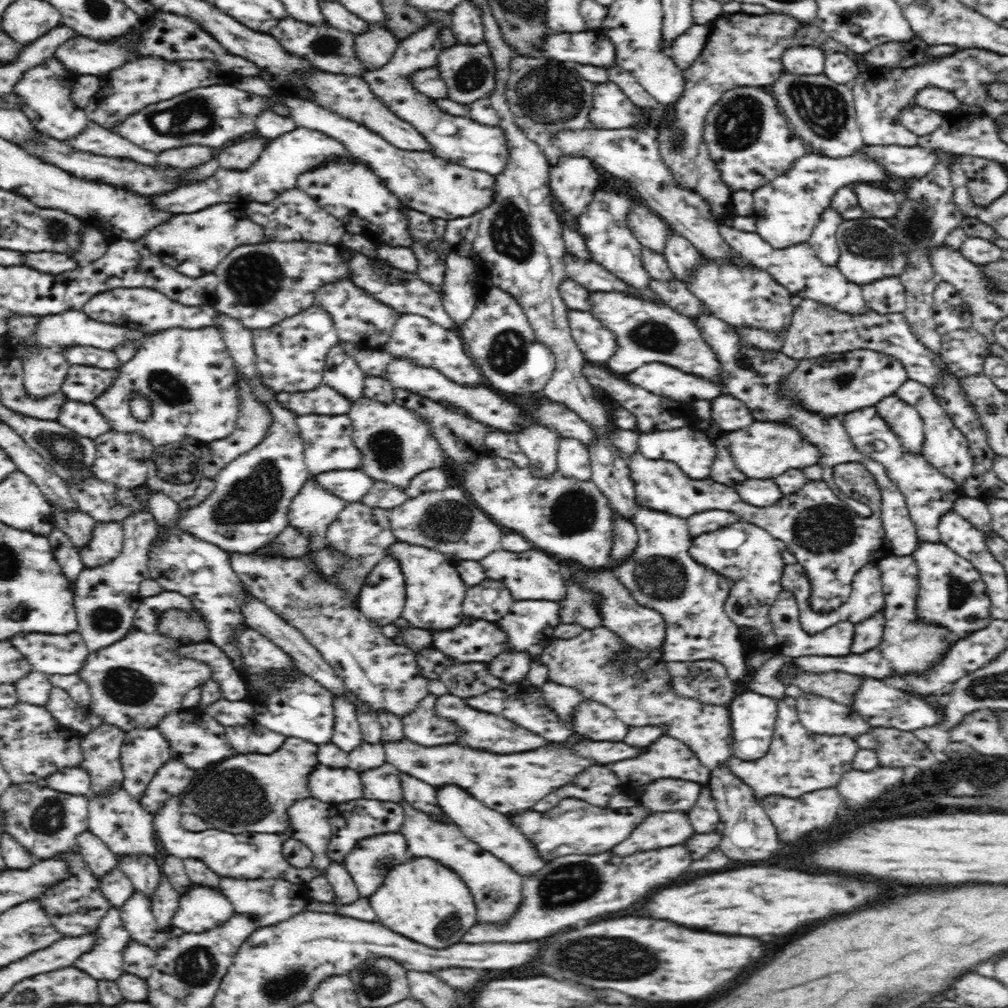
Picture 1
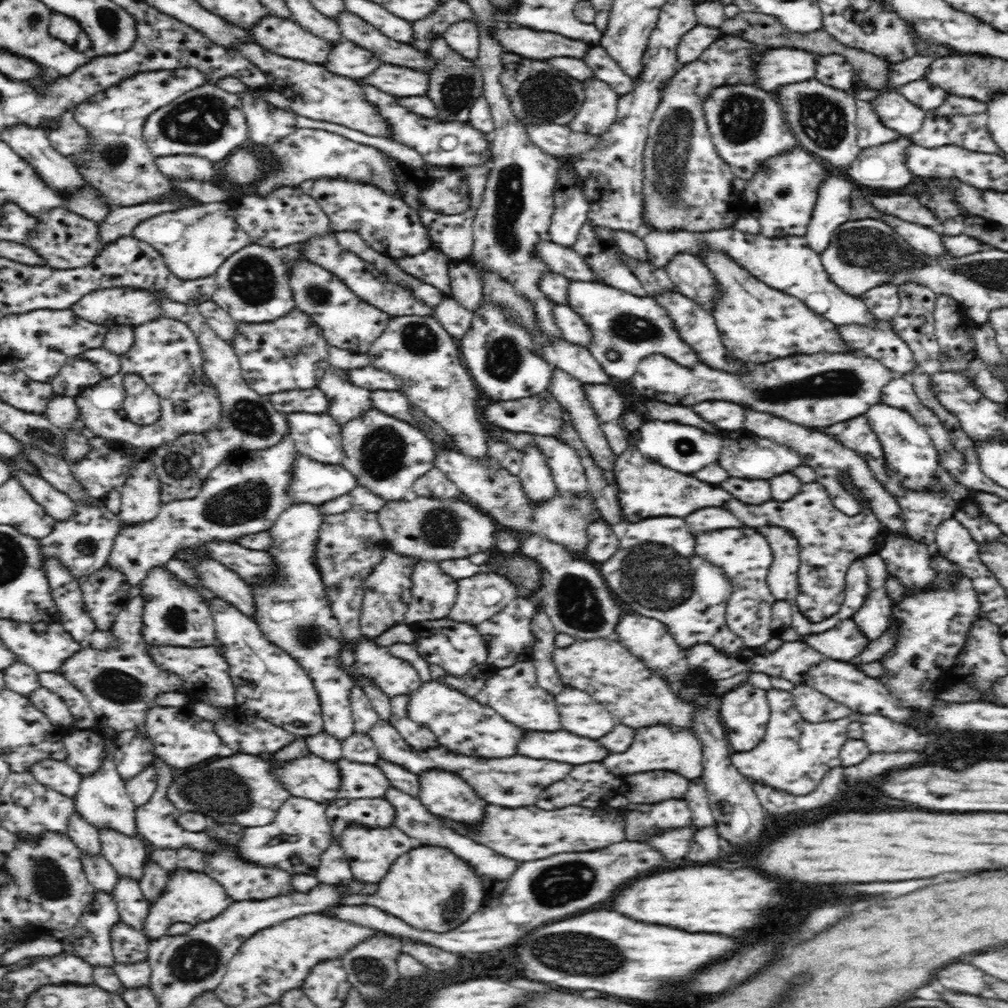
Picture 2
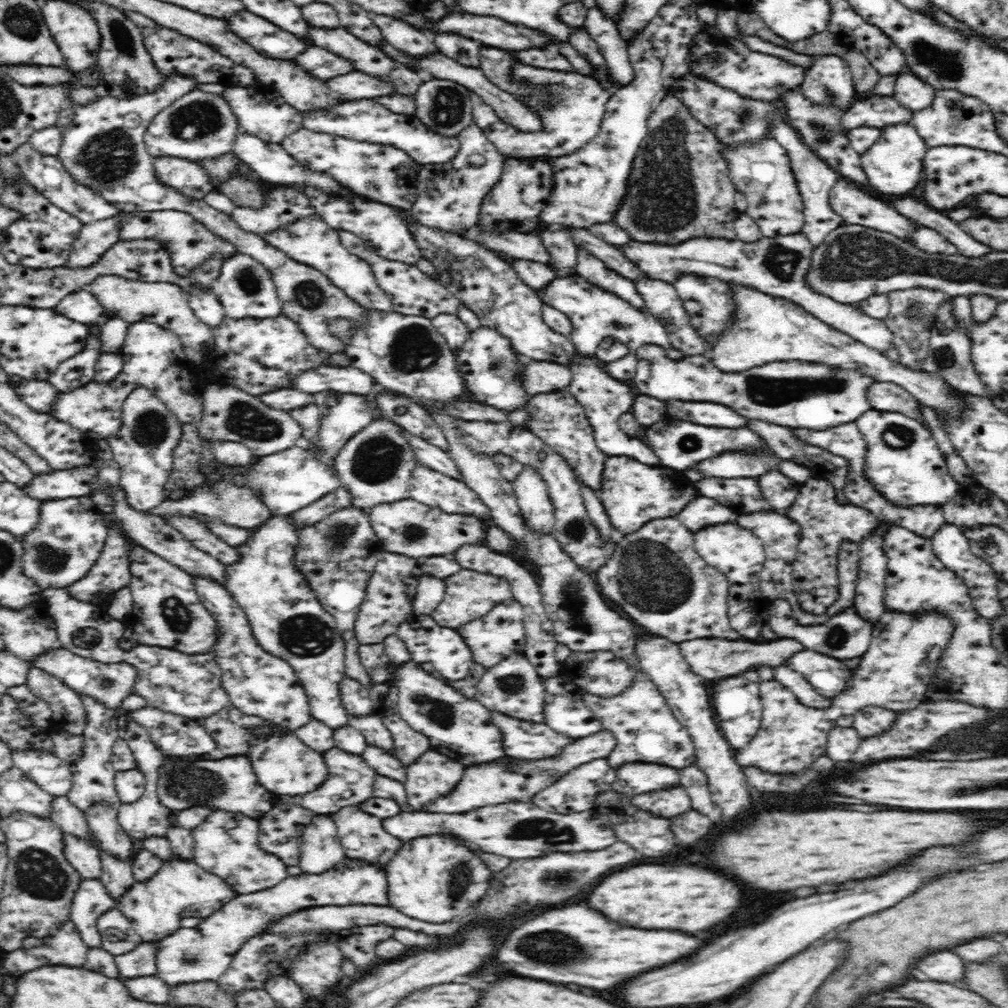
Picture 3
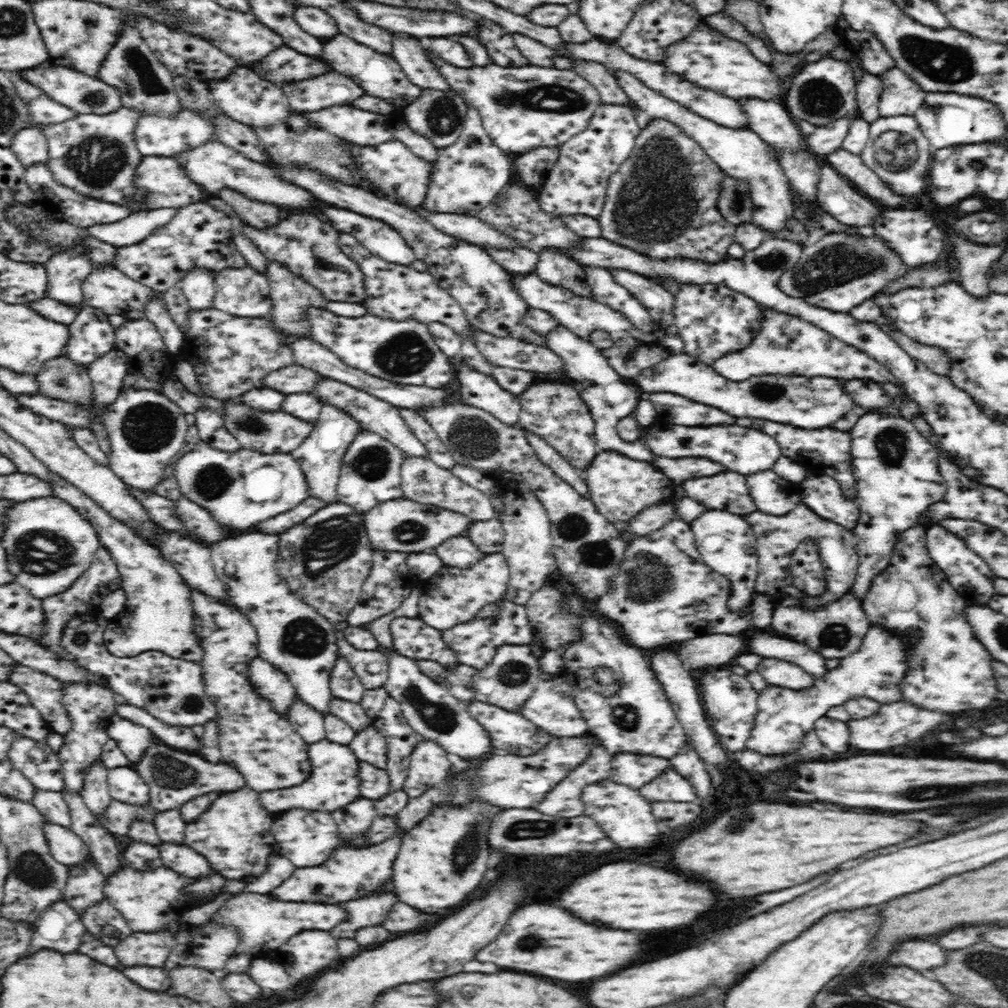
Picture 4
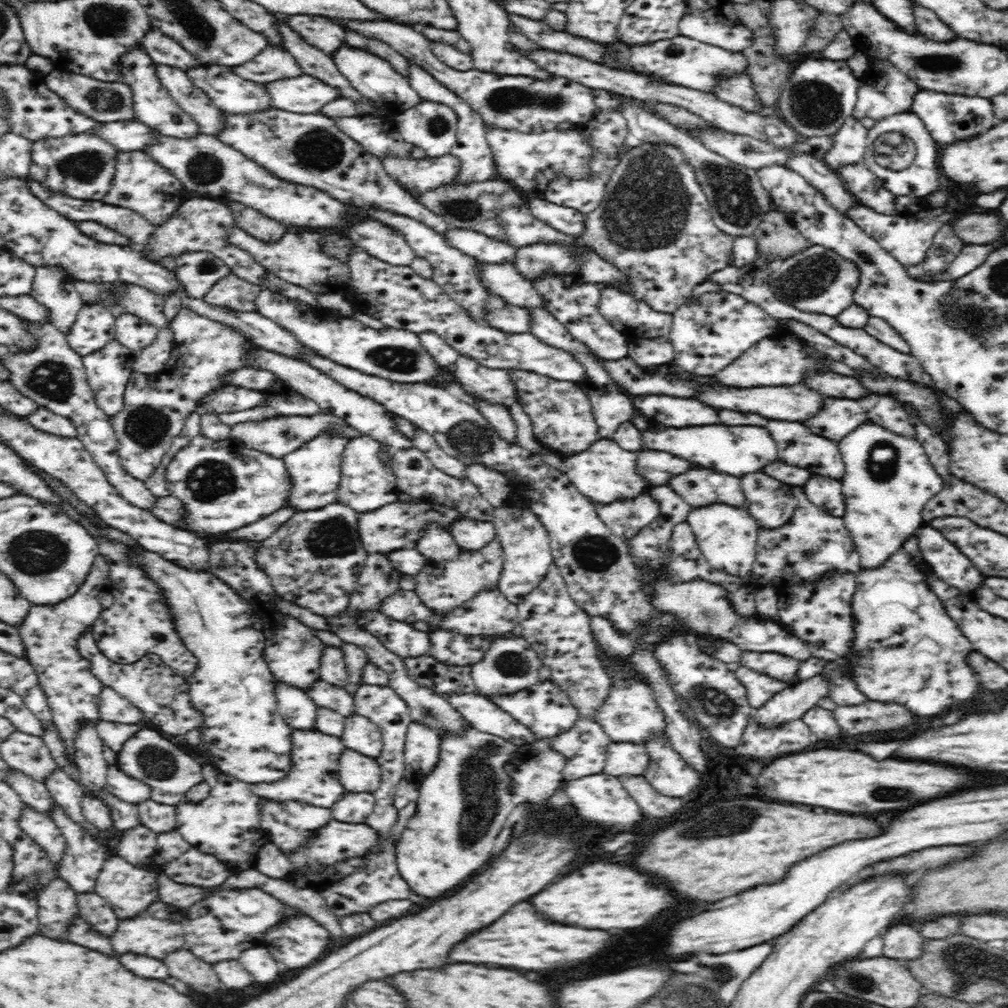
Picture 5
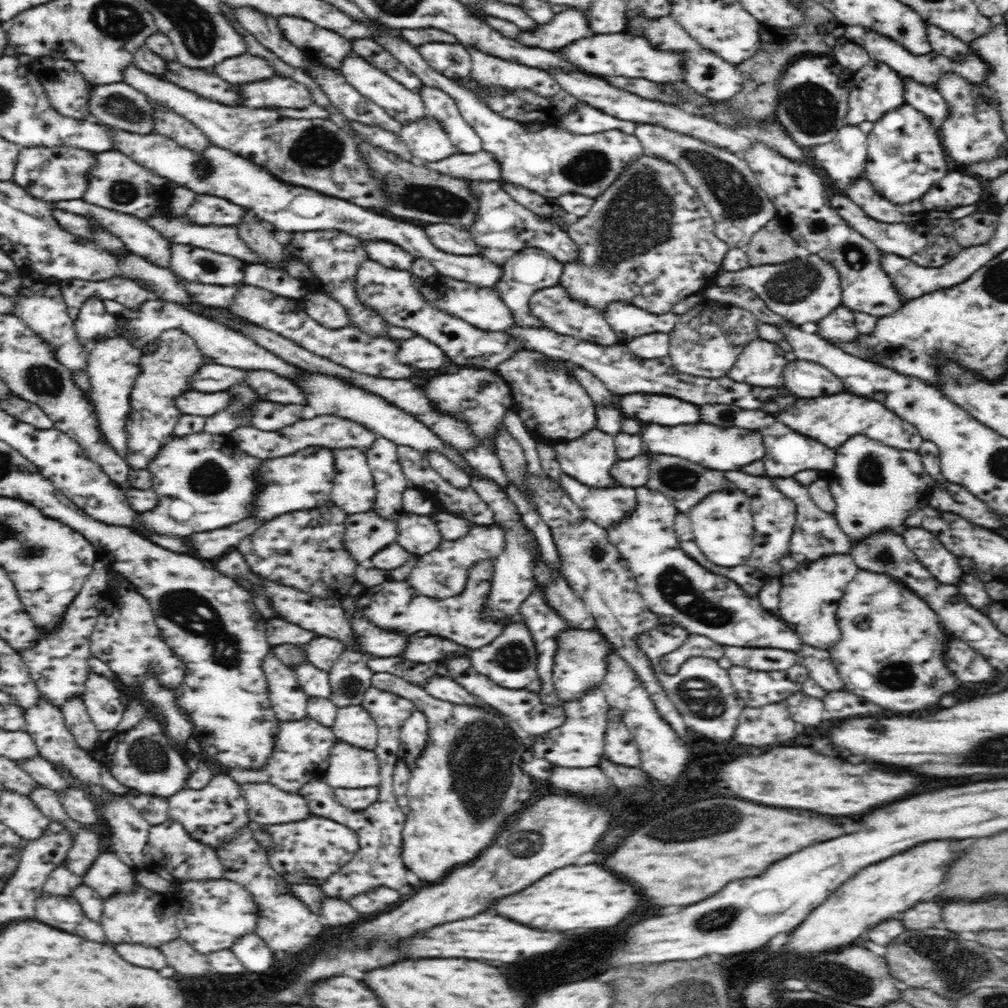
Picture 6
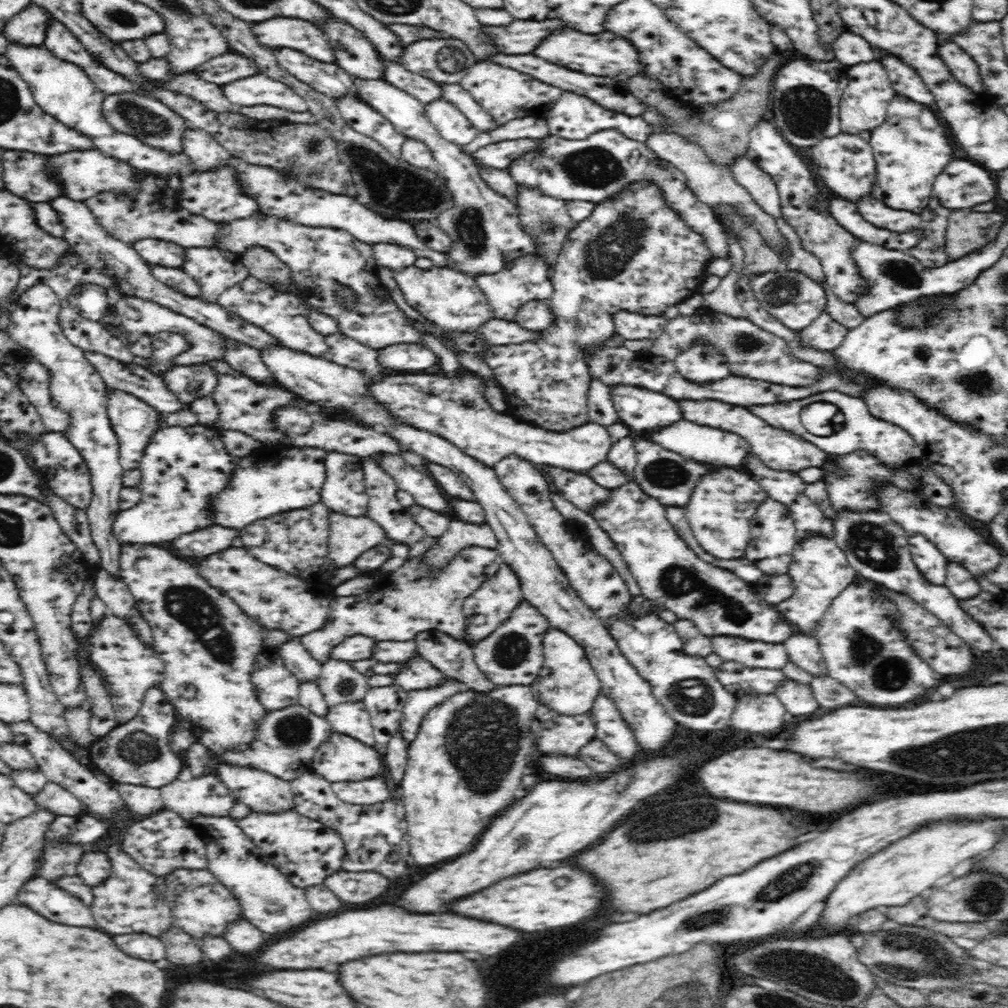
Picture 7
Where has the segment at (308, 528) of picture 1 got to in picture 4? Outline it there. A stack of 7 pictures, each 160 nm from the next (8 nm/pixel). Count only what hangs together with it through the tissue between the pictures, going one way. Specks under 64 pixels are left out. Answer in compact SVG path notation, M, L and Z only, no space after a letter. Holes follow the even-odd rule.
M254 531L252 534L220 540L212 544L210 550L212 550L212 564L216 570L216 576L225 586L229 599L250 619L250 623L256 629L260 659L273 664L287 676L300 700L322 715L330 713L329 704L334 698L329 685L330 673L336 660L341 657L337 647L338 630L325 615L288 590L290 585L284 584L284 580L276 574L274 562L278 558L278 536L268 536L268 534Z

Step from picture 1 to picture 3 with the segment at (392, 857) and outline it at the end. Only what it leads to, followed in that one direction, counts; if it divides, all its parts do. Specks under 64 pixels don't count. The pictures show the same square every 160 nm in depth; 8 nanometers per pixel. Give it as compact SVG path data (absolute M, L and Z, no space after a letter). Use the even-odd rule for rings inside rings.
M358 805L341 808L330 817L336 823L336 826L338 826L337 833L340 834L338 838L348 858L366 860L366 862L372 862L372 864L386 866L390 862L390 858L403 845L404 840L400 840L389 832L386 832L378 817L362 811Z

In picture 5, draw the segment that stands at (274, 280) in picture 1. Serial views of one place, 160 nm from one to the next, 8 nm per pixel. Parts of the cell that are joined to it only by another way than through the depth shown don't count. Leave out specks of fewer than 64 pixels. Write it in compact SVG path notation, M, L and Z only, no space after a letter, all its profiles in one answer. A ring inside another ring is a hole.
M230 272L211 286L203 299L214 306L226 307L236 312L250 312L255 311L254 299L261 290L261 286L242 280Z

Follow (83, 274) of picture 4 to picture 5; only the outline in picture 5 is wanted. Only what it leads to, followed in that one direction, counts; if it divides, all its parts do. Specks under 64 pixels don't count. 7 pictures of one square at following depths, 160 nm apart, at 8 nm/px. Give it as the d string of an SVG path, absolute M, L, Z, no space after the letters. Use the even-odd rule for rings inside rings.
M38 266L29 292L49 310L48 323L68 334L76 317L86 304L72 284L74 279L57 266Z

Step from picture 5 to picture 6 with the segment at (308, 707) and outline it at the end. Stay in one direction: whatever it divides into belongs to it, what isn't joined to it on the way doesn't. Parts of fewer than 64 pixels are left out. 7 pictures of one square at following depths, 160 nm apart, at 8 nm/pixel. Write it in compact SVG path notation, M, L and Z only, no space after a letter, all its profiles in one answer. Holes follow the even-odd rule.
M272 650L263 661L263 671L268 681L270 704L279 720L302 720L306 717L308 695L299 685L295 672L281 663Z

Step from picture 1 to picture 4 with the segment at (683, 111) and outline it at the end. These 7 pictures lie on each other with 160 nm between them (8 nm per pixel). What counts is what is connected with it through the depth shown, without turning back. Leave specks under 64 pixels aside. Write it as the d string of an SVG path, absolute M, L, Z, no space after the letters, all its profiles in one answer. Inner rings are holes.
M654 119L649 122L644 130L641 130L637 136L634 150L632 154L618 167L618 170L610 176L609 186L607 189L606 202L604 203L602 212L597 216L601 226L601 237L621 244L626 248L632 248L636 252L641 252L644 256L649 256L654 260L668 259L690 259L690 260L705 260L710 264L722 262L724 258L729 257L728 246L732 246L736 242L735 232L736 226L730 224L723 214L718 210L717 200L720 196L720 186L724 184L723 170L704 152L704 149L694 142L681 128L668 120Z

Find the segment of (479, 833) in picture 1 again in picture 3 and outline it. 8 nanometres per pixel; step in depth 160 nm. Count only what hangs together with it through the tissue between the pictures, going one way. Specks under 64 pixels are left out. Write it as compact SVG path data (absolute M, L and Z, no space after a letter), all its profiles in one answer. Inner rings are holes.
M435 749L424 752L414 764L405 767L408 804L412 810L423 808L434 798L442 798L461 781L465 765Z

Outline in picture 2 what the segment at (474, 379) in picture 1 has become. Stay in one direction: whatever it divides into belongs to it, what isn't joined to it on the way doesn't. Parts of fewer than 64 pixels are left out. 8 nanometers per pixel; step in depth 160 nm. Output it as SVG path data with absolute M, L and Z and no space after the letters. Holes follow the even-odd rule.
M433 316L390 317L388 326L366 353L371 367L401 378L404 389L400 391L444 429L460 453L486 460L489 456L486 435L476 411L476 397L481 392L463 363L459 341L442 329Z

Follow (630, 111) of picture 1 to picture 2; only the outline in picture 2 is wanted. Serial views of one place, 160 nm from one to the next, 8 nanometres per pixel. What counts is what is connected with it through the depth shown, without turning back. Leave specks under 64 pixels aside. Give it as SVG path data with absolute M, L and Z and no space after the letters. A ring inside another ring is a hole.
M588 78L583 84L585 87L585 99L584 104L582 104L582 110L578 112L577 116L574 116L572 122L568 122L567 127L580 134L604 135L608 127L618 120L617 102L619 94L614 92L606 82L595 78Z

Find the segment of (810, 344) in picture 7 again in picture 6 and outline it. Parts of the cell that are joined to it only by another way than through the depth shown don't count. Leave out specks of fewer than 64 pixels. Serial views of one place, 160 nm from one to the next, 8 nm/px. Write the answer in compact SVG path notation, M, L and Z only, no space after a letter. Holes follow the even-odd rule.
M843 304L815 324L818 327L817 335L827 341L852 342L860 335L853 311Z

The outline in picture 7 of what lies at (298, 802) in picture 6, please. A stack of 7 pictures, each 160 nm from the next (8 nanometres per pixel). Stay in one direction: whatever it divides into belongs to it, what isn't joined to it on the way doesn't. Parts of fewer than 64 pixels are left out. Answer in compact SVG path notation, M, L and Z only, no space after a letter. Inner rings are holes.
M220 764L216 774L226 784L226 788L232 790L232 794L254 812L284 812L294 808L290 782L278 780L268 772Z

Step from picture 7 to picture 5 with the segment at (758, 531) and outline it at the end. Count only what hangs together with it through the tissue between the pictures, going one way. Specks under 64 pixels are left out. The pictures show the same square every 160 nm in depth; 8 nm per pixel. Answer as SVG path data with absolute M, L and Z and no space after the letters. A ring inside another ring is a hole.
M762 472L746 474L740 482L742 492L746 494L746 508L758 520L760 529L780 529L798 511L798 500L790 494L788 484L782 484Z

